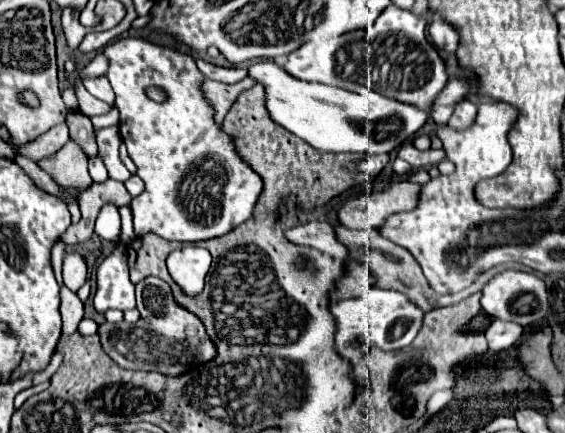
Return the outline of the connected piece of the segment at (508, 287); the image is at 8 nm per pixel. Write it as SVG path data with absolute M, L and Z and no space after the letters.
M502 270L494 278L490 278L486 282L486 286L482 288L480 308L492 318L510 320L510 322L528 326L528 324L534 324L546 316L546 312L548 312L548 290L546 290L546 284L542 282L542 278L538 278L532 272Z

